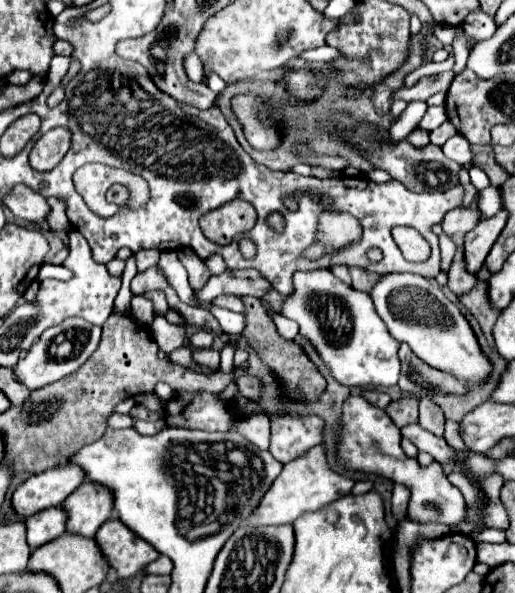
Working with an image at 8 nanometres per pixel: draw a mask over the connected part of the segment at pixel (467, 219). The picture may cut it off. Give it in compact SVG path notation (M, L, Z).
M477 198L473 200L473 206L469 210L461 210L461 208L455 208L451 212L445 214L443 222L441 222L441 228L447 236L453 236L453 234L467 234L471 228L477 226L477 222L481 220L483 216L479 214L477 210Z

